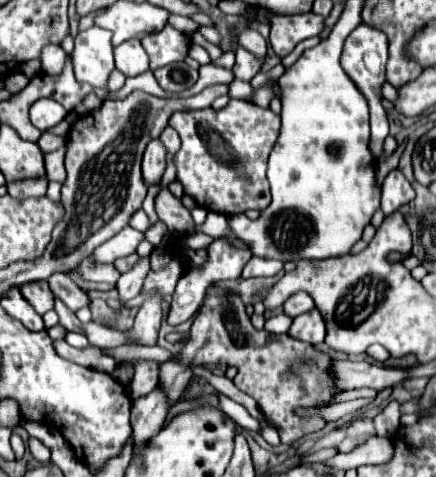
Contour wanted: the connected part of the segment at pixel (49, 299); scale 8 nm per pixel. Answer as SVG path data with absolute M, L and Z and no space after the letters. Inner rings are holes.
M29 281L29 283L21 285L19 289L39 315L53 309L53 293L51 293L47 281Z

